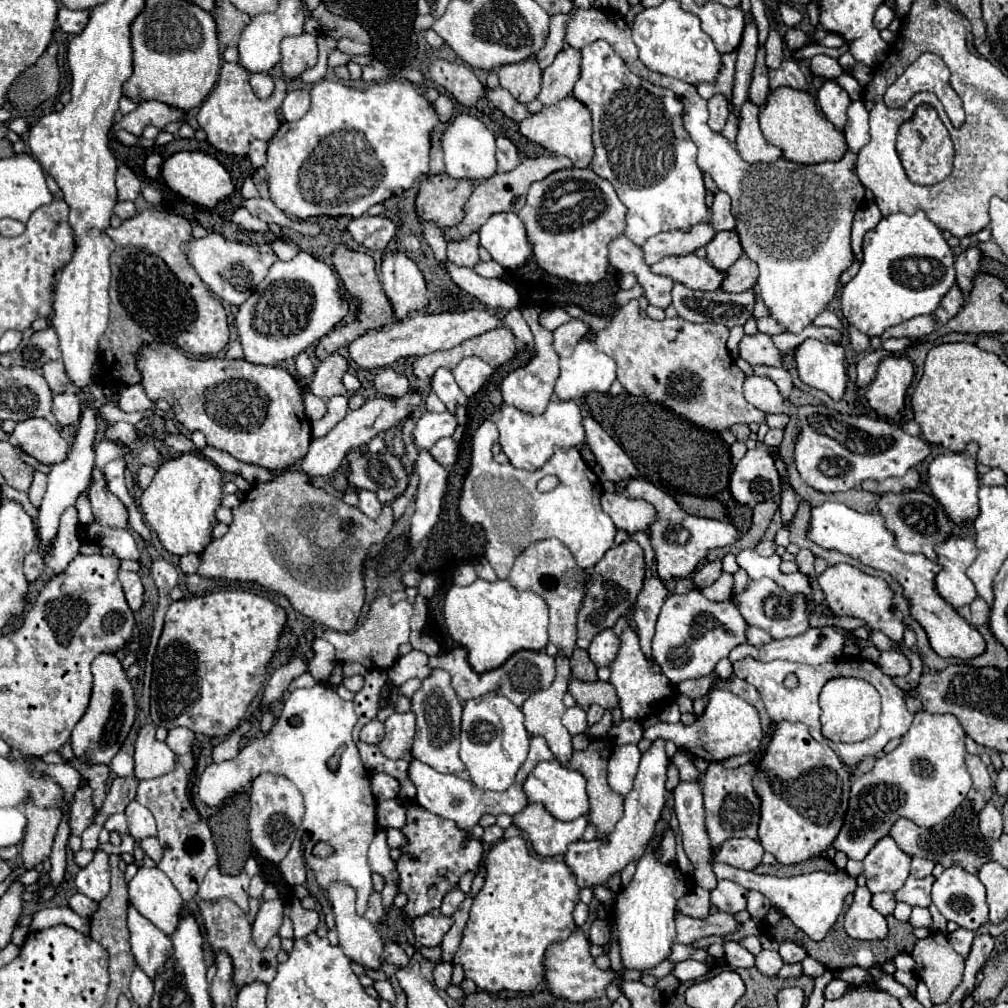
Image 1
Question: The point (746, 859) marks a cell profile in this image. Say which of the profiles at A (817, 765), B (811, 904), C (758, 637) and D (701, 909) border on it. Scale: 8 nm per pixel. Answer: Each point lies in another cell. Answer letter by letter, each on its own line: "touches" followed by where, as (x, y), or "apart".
A: touches (761, 844)
B: touches (731, 865)
C: apart
D: apart

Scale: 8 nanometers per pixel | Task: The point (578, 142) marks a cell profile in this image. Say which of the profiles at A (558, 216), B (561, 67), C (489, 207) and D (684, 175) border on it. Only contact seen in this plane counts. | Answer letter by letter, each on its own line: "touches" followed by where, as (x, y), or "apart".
A: touches (580, 168)
B: touches (558, 102)
C: touches (561, 156)
D: touches (591, 124)

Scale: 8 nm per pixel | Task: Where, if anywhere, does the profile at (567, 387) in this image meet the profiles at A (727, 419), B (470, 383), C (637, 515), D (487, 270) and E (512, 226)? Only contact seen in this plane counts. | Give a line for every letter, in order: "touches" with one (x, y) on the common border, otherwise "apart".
A: touches (609, 356)
B: apart
C: apart
D: apart
E: apart

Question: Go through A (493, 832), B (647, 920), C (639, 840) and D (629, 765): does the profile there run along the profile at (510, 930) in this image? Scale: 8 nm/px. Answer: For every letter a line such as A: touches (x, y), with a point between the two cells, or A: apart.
A: touches (494, 843)
B: apart
C: touches (571, 873)
D: apart

